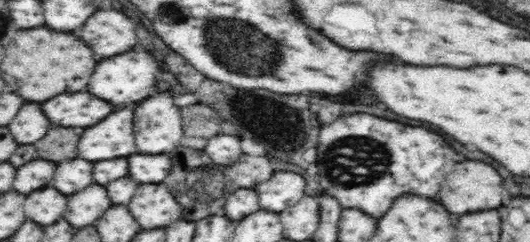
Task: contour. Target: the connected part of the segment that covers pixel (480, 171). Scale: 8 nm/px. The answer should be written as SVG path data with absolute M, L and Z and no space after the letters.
M466 160L456 164L454 170L446 176L446 182L440 188L436 200L440 200L440 204L444 204L446 210L452 214L470 214L478 210L498 208L502 204L502 192L504 192L504 182L490 164Z

